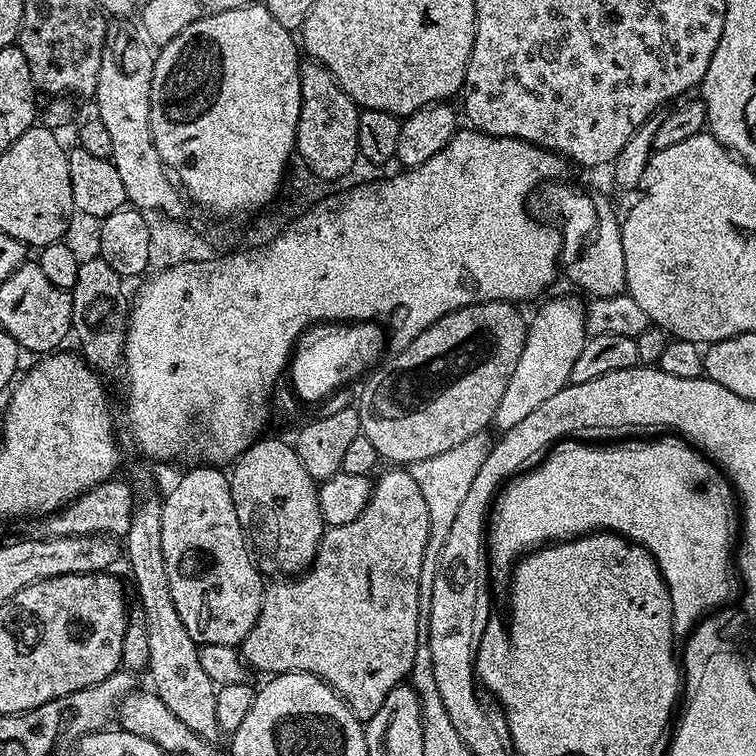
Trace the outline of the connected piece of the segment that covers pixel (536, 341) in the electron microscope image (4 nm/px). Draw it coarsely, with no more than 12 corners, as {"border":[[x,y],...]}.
{"border":[[552,300],[528,326],[494,424],[509,432],[569,384],[584,312]]}

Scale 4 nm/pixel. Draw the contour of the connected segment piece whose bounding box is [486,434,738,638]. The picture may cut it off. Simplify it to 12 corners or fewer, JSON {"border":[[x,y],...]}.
{"border":[[676,434],[540,451],[486,544],[650,553],[684,638],[732,596],[727,476]]}

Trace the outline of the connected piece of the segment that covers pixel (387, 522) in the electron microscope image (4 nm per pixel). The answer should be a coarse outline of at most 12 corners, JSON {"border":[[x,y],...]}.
{"border":[[379,473],[303,574],[265,587],[249,667],[362,722],[409,679],[430,514]]}

